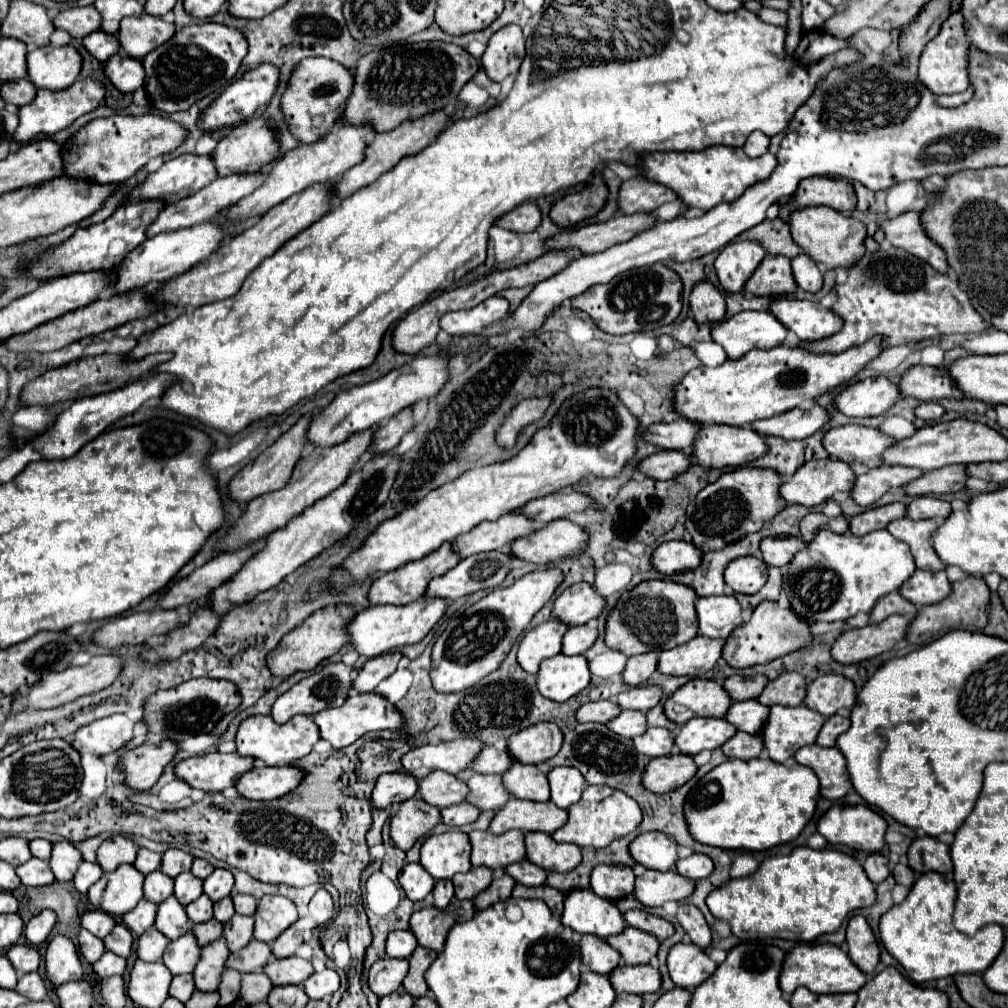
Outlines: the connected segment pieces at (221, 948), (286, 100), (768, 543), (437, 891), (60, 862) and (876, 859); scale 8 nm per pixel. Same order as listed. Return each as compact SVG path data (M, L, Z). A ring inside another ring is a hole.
M219 938L211 944L207 944L201 950L201 960L193 972L195 976L195 986L201 992L215 992L219 988L223 970L225 970L225 962L229 958L229 950L227 950L227 942L225 938Z
M305 58L299 62L291 74L289 88L281 98L281 110L295 138L309 144L333 130L339 122L339 114L343 114L343 102L347 102L347 94L351 94L351 74L351 70L329 58Z
M779 536L779 538L763 538L761 542L761 554L763 554L763 562L769 566L787 566L791 562L791 558L803 550L807 544L799 538L787 538L787 536Z
M437 880L435 888L433 888L433 896L435 896L435 906L437 908L447 908L449 902L453 900L453 896L455 896L453 882L451 880L443 880L443 882Z
M57 842L53 846L53 854L51 854L51 860L49 860L57 882L73 880L75 870L77 870L81 860L83 860L81 852L71 842Z
M869 854L863 868L865 868L869 880L875 884L883 882L889 876L889 860L883 854Z

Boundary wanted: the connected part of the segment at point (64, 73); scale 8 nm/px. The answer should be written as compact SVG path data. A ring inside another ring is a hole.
M39 46L27 54L29 80L37 88L63 90L71 86L83 66L83 58L73 46Z

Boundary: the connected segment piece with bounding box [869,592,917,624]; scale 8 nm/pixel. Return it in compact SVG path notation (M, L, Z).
M891 592L891 594L883 596L883 598L875 604L875 608L871 610L869 622L871 622L871 624L883 622L883 620L885 620L887 616L891 616L891 614L905 614L907 618L913 618L913 616L917 614L917 608L915 608L915 604L903 600L903 596L901 596L899 592Z

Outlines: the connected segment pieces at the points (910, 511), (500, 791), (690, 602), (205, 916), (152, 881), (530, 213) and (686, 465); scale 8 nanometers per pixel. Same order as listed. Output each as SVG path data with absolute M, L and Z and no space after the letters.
M917 496L907 506L907 518L911 518L911 520L923 520L923 518L945 520L951 512L953 512L951 504L947 500L941 500L935 496Z
M473 774L467 784L471 790L467 802L481 810L499 810L511 798L499 774Z
M647 580L637 584L631 592L627 590L607 620L605 644L627 656L645 652L663 652L679 644L689 642L699 634L695 626L695 590L671 580Z
M207 894L199 896L195 902L191 902L187 908L185 908L187 916L191 922L199 924L199 922L207 922L213 918L213 902L211 898L207 898Z
M155 870L145 876L143 892L145 892L147 900L161 904L163 900L167 900L173 894L173 880L169 876L165 876L161 870Z
M527 202L523 206L517 206L509 214L501 216L497 220L497 226L511 230L511 232L533 232L541 224L541 210L535 202Z
M661 450L655 456L649 456L639 464L639 472L657 478L657 480L671 480L683 474L693 466L693 456L689 452L675 452L675 450Z

